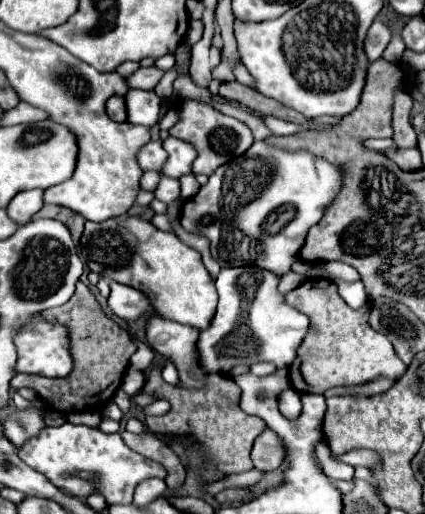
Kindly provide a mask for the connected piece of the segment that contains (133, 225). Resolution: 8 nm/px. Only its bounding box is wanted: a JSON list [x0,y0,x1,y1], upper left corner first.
[79,217,217,329]

